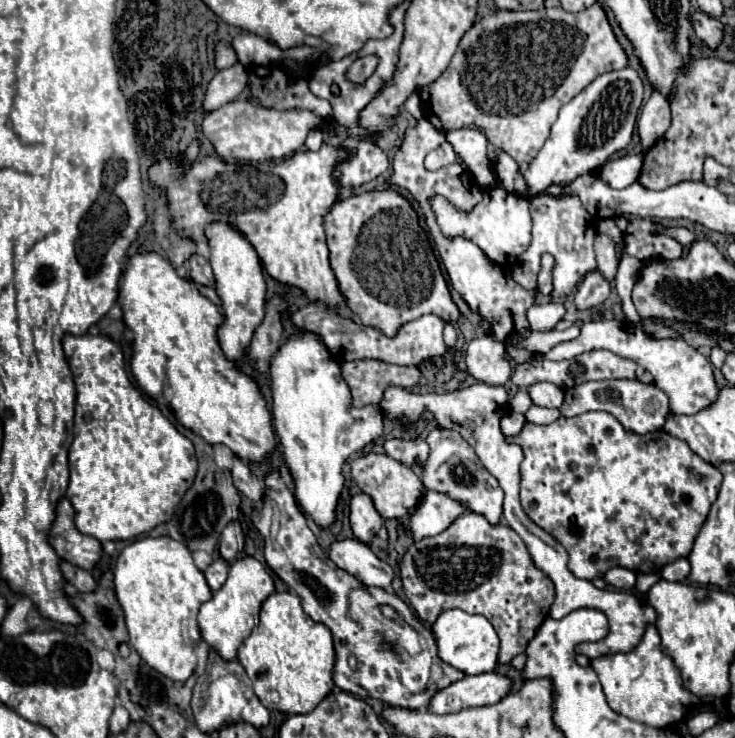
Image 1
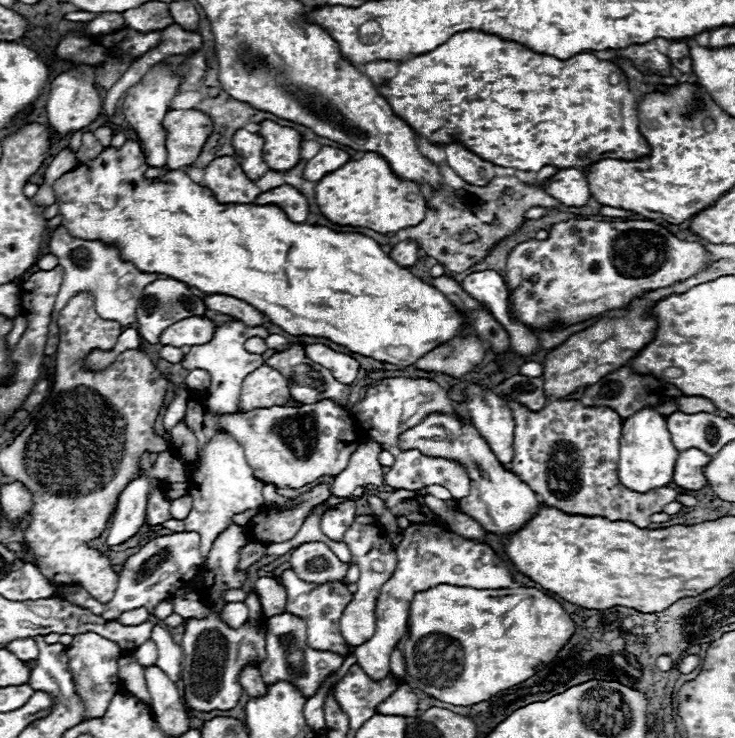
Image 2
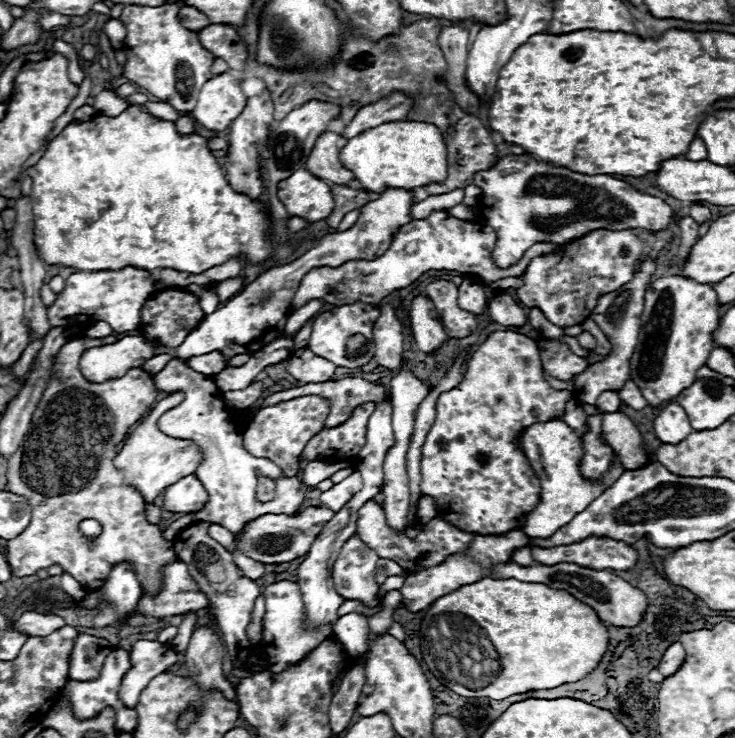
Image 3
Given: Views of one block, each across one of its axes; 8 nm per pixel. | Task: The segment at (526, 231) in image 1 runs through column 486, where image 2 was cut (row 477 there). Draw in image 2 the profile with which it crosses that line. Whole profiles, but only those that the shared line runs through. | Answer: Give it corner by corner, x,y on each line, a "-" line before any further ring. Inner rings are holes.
224,430
216,432
208,444
204,444
200,454
200,468
190,472
188,496
192,496
192,510
184,518
186,530
196,530
200,534
200,550
204,550
204,560
212,542
230,526
234,514
246,512
264,504
262,500
264,482
258,480
246,462
244,448

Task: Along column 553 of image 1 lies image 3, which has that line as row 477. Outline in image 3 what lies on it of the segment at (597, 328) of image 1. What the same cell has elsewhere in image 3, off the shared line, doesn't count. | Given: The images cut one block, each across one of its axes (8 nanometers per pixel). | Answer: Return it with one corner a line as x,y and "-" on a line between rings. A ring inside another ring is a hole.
354,470
346,480
342,480
340,484
332,486
330,490
320,494
320,506
330,508
332,512
338,512
346,502
350,502
354,498
354,494
358,494
362,490
362,478
360,474

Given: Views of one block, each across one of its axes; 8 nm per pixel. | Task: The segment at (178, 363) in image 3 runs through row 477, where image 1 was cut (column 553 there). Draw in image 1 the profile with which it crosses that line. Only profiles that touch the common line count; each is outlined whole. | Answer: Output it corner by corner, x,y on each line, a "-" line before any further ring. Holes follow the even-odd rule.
574,194
568,196
536,196
530,200
530,214
532,214
532,242
522,252
518,262
512,268
512,276
524,288
536,288
536,276
540,272
540,256
550,252
556,262
552,270
554,280
554,298
568,296
578,282
592,270
596,270
596,256
594,256
594,238
596,238
596,224
592,216
582,206
580,198

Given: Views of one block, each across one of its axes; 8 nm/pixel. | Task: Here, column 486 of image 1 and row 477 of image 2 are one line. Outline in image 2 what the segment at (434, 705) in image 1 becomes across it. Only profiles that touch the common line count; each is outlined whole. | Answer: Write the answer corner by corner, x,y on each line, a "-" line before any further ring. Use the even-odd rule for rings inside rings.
688,448
684,452
678,452
678,460
676,460
676,466
674,466
674,482
680,488
686,488
686,490
704,488
708,482
704,478
702,468
708,462
710,462
710,456
704,454
702,450

